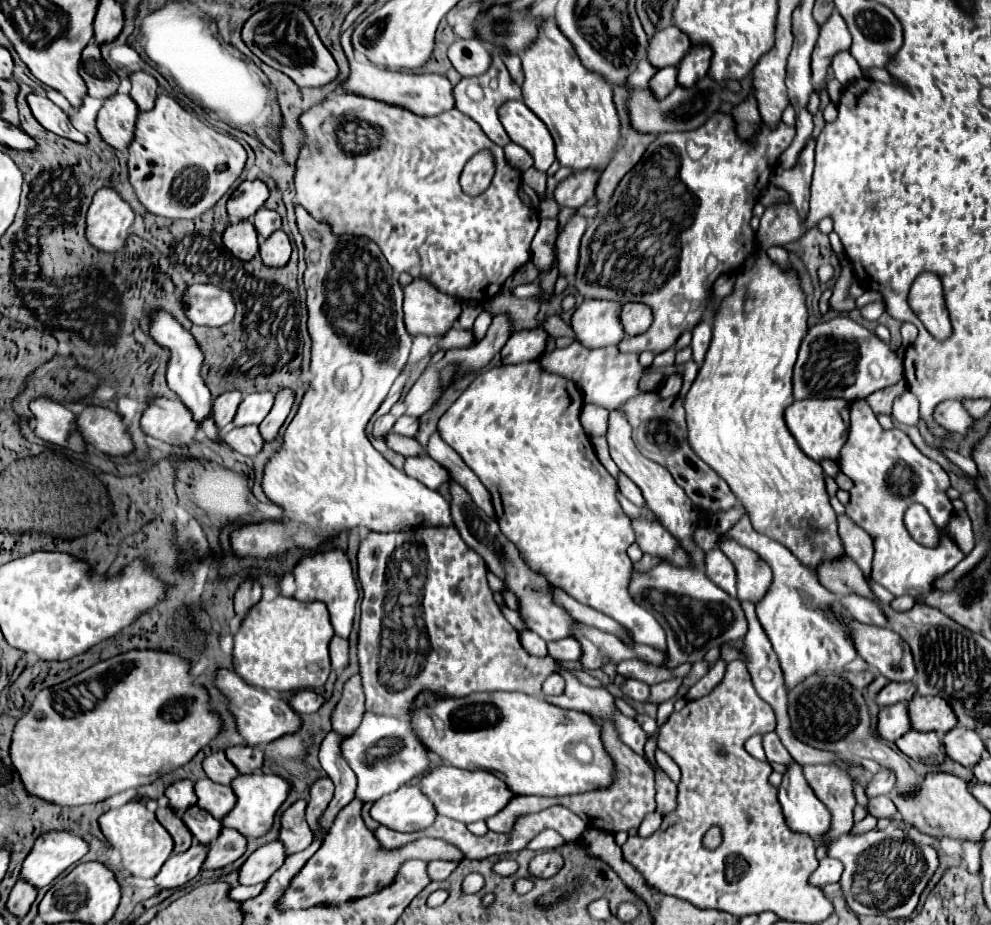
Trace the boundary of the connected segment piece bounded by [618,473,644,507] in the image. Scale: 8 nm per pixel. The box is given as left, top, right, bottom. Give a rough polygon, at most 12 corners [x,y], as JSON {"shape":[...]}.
{"shape":[[620,473],[618,485],[628,501],[644,507],[644,497],[632,479]]}

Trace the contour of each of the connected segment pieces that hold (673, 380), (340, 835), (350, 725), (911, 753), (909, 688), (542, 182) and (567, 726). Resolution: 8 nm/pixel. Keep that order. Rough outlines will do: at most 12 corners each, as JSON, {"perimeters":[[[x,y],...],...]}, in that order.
{"perimeters":[[[674,373],[660,389],[662,399],[678,395],[682,375]],[[360,799],[336,815],[282,909],[370,895],[408,859],[464,861],[444,839],[380,849]],[[360,675],[344,683],[332,731],[350,735],[364,713]],[[910,729],[896,747],[912,761],[926,765],[946,757],[936,733]],[[890,681],[876,703],[888,707],[910,701],[916,693],[912,683]],[[531,167],[523,181],[538,195],[546,191],[547,174]],[[524,693],[434,699],[412,723],[516,795],[606,789],[588,713]]]}

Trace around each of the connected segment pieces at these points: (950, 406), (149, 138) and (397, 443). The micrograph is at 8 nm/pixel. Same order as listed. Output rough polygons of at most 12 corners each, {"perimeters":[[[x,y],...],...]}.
{"perimeters":[[[944,401],[934,421],[948,431],[968,433],[972,417],[960,401]],[[172,97],[138,113],[130,183],[150,213],[194,219],[246,149]],[[388,433],[384,437],[392,451],[414,457],[424,449],[412,437]]]}

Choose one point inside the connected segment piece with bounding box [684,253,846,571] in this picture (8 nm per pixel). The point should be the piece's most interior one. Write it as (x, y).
(735, 410)

